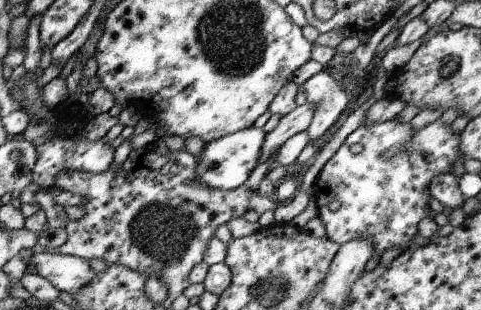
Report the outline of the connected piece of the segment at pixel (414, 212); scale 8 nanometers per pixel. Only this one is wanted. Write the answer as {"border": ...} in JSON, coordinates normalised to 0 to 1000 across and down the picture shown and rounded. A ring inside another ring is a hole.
{"border":[[[825,377],[798,397],[742,410],[651,587],[661,700],[676,729],[678,761],[692,781],[717,784],[746,758],[767,758],[782,800],[778,813],[798,813],[813,794],[838,800],[838,810],[850,800],[850,777],[869,748],[873,710],[896,684],[888,665],[892,584],[898,568],[940,558],[938,526],[950,503],[960,503],[956,452],[958,432],[942,432],[936,403],[917,400],[915,381],[869,426],[857,423],[850,397],[827,394]]]}

